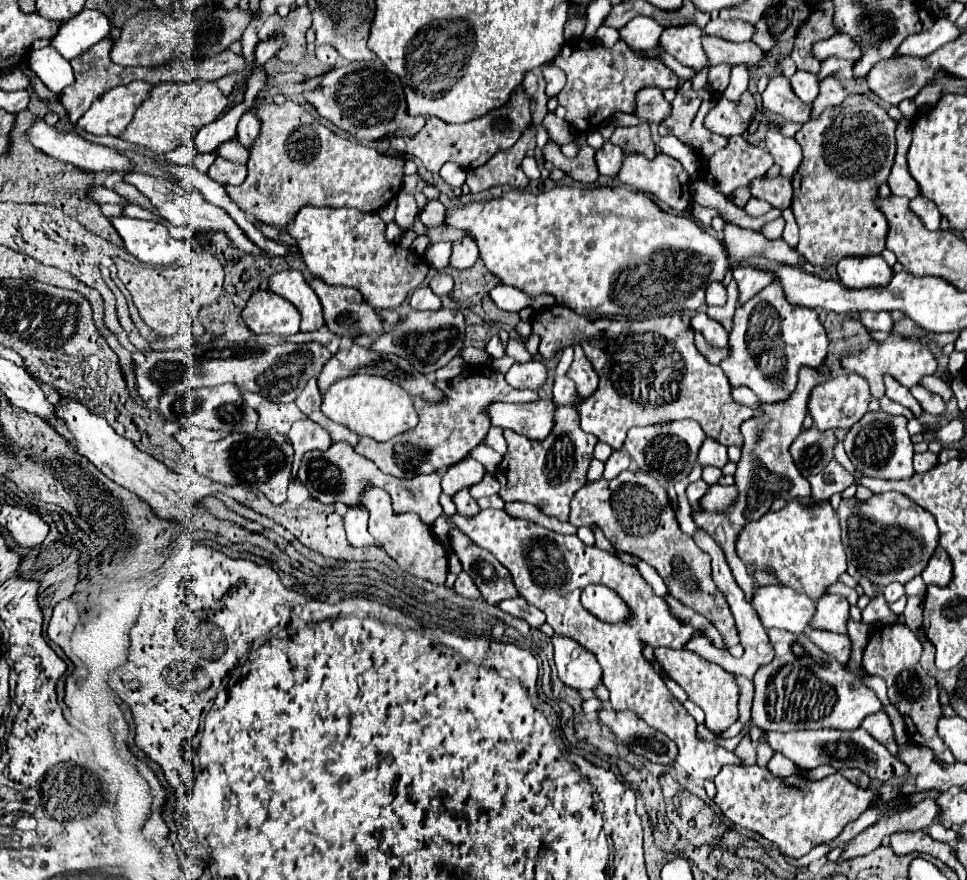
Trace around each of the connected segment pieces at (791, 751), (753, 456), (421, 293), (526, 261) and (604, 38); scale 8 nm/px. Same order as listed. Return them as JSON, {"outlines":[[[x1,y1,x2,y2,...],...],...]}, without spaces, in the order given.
{"outlines":[[[857,727,853,731,839,731,839,729,805,729,805,731,789,731,789,733,769,733,769,745,773,751,783,753,801,769,815,769,817,765,831,765,835,769,843,767,857,767,871,781,885,783,889,777,903,777,907,773,907,765,891,755,879,741,875,741,865,729]],[[801,369,797,389,789,395,789,399,777,401,777,405,759,403,757,415,743,421,743,425,741,425,741,435,743,435,745,443,741,447,741,461,737,463,737,471,735,471,735,485,739,489,739,499,731,505,731,509,725,513,725,517,721,513,703,513,703,511,691,513,697,527,705,529,723,549,727,561,731,563,733,577,735,577,737,585,745,591,745,597,749,601,753,595,753,577,747,573,747,567,735,553,735,537,749,519,753,521,753,519,759,519,763,513,767,513,773,499,781,497,785,501,791,501,795,497,811,495,809,481,793,465,793,459,789,455,789,445,801,433,801,423,807,415,807,397,809,397,811,389,815,385,819,385,821,381,827,381,829,377,831,377,831,371,823,373,821,369]],[[419,287,411,295,413,309,441,309,441,299,433,293,431,287]],[[623,185,554,187,539,195,511,189,499,199,449,209,445,223,471,231,485,267,497,275,501,283,525,289,529,297,549,293,559,305,579,315,645,319,679,309,697,311,705,303,705,287,713,281,723,281,729,267,723,245,715,233,701,229,685,215,659,209,647,195,633,193]],[[601,25,601,27,597,29,595,39,597,39,597,43,601,43,603,47,613,47,613,45,619,41,619,31,613,29,613,27]]]}

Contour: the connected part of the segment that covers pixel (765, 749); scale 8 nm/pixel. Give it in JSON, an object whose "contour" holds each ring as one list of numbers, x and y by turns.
{"contour":[[763,731,761,739,759,739,759,743,757,743,757,765,761,765,761,767,765,767,767,761,769,761,769,757,773,755,773,751,769,749,769,745,765,745,765,733,767,733,767,731]]}

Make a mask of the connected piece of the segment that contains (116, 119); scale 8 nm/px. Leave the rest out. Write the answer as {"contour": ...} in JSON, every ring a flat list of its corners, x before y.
{"contour":[[145,81,113,87,89,107,89,111,77,121,77,127,83,127,93,135,119,137,133,119,137,105,141,105,141,101,149,97,149,89,153,87]]}

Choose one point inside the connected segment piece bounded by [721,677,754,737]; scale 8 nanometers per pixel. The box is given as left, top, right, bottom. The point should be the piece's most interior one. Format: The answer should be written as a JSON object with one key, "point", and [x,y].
{"point":[746,689]}

